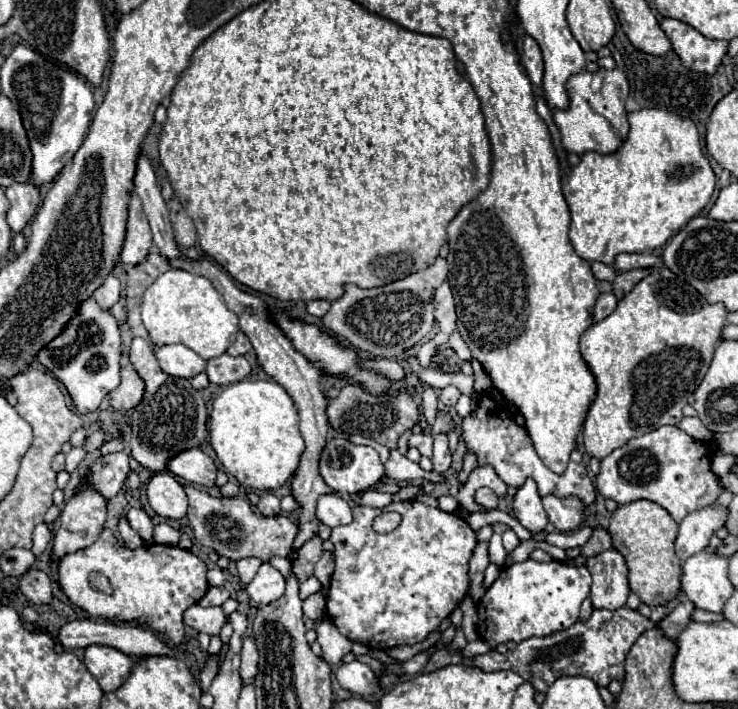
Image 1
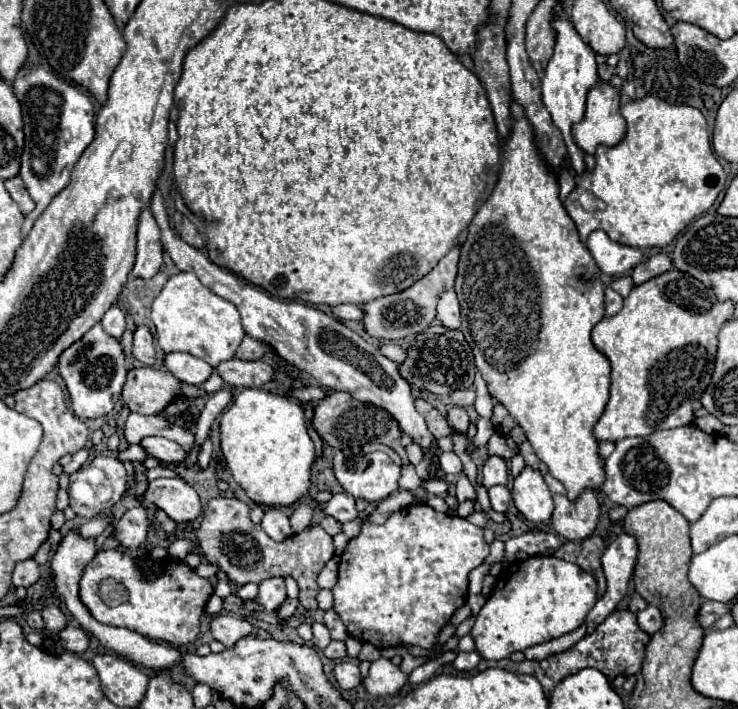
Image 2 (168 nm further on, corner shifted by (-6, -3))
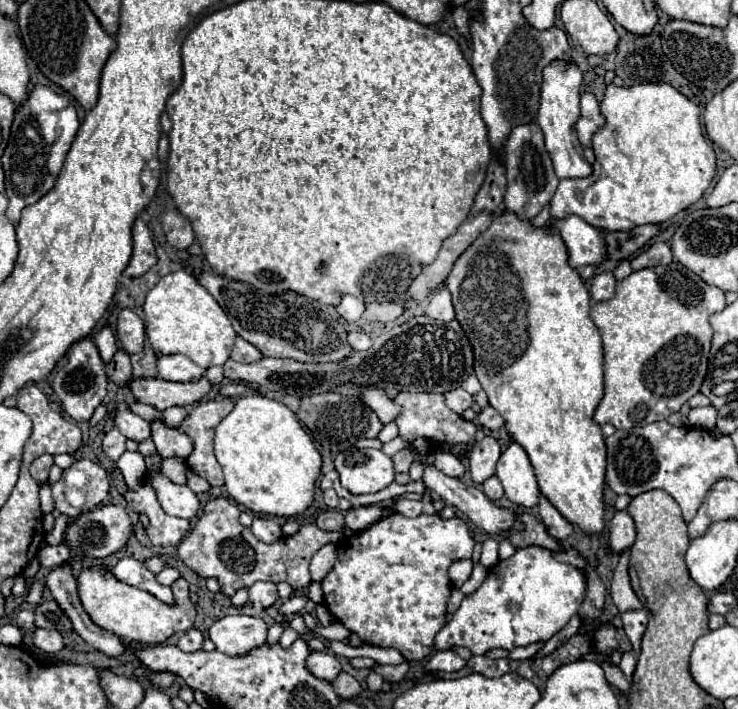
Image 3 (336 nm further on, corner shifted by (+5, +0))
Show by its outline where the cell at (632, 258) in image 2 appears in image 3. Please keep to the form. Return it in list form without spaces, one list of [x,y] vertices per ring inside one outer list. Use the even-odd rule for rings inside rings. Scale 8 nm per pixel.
[[[567,215],[563,219],[551,219],[547,227],[559,231],[571,267],[577,269],[581,265],[599,265],[605,261],[605,243],[601,243],[601,235],[581,217]]]

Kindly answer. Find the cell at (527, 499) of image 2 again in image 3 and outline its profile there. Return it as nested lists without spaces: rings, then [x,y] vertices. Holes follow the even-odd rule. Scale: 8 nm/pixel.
[[[511,441],[497,463],[497,477],[505,487],[505,495],[515,505],[535,507],[539,501],[539,487],[525,449]]]

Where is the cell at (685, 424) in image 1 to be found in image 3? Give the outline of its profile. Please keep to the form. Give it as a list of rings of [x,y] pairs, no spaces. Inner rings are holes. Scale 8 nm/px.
[[[695,407],[689,411],[687,415],[689,419],[689,425],[695,427],[695,429],[703,429],[703,431],[709,431],[715,427],[715,419],[717,419],[717,411],[715,407]]]

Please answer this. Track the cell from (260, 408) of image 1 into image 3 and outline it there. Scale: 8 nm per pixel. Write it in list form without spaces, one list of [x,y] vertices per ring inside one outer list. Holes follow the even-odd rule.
[[[247,395],[215,429],[215,457],[223,467],[225,489],[253,513],[295,517],[315,499],[315,481],[321,473],[321,455],[295,413],[279,401]]]

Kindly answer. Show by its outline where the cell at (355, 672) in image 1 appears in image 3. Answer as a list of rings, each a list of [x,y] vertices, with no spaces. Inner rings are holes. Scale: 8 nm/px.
[[[311,651],[305,665],[315,677],[325,679],[325,681],[333,681],[341,673],[341,665],[337,657],[331,653],[323,653],[323,651]]]

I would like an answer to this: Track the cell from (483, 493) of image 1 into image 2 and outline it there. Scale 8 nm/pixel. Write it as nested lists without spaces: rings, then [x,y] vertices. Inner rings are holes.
[[[492,486],[492,488],[488,488],[488,496],[490,496],[492,510],[504,514],[506,508],[508,508],[508,502],[510,502],[508,488],[506,486]]]

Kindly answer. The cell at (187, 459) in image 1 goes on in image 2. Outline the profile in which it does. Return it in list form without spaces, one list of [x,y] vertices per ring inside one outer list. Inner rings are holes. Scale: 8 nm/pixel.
[[[144,438],[140,444],[142,444],[154,458],[158,458],[158,460],[162,460],[162,462],[168,462],[168,464],[172,464],[172,462],[182,464],[182,462],[186,462],[186,458],[188,458],[188,452],[186,452],[180,444],[176,444],[176,442],[168,440],[168,438]]]

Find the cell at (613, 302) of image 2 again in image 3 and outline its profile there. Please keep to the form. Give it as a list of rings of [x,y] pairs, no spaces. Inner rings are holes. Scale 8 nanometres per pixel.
[[[605,271],[605,273],[599,273],[593,277],[593,283],[591,283],[591,297],[593,301],[607,301],[615,295],[615,275],[611,271]]]

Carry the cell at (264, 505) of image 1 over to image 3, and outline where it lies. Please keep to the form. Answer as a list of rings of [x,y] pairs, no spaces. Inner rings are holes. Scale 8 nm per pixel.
[[[255,517],[251,531],[263,543],[273,543],[281,539],[281,527],[273,519],[267,519],[267,517]]]

